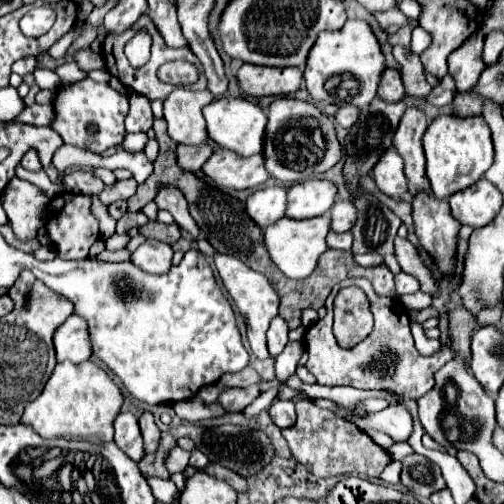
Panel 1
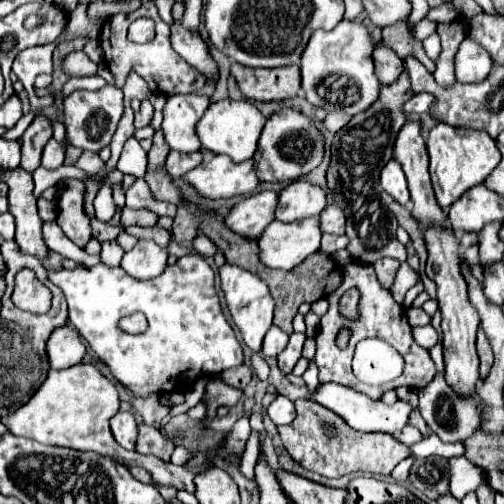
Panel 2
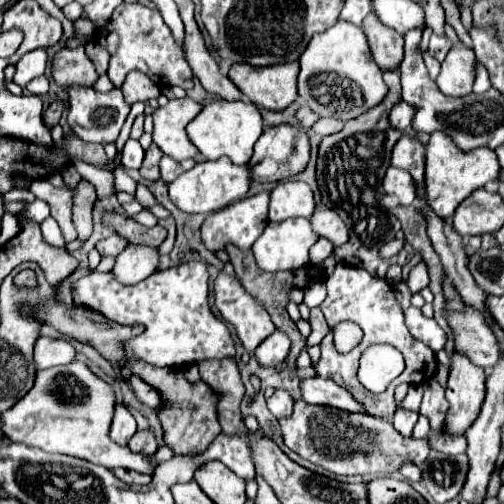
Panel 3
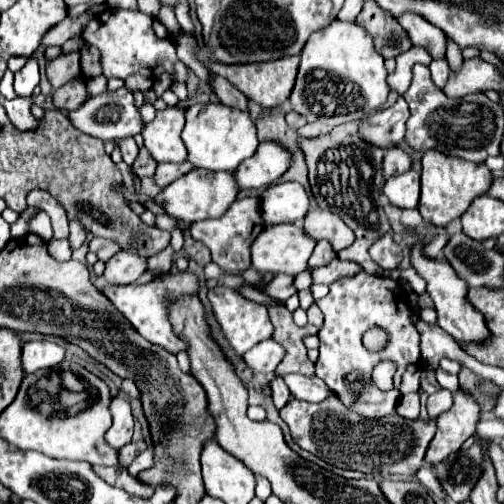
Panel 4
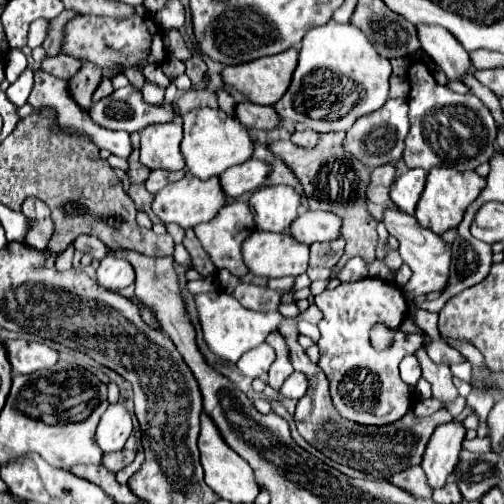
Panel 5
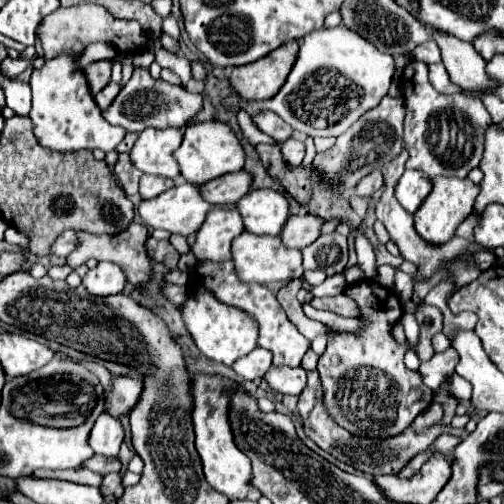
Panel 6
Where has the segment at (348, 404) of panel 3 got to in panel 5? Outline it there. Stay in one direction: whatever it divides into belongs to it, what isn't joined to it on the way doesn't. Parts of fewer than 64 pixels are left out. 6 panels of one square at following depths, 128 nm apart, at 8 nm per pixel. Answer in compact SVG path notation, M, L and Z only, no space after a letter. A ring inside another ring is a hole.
M292 372L292 374L284 380L284 384L280 386L280 394L284 394L286 398L296 398L296 400L300 400L300 398L304 396L306 388L308 388L306 376L304 376L302 372Z

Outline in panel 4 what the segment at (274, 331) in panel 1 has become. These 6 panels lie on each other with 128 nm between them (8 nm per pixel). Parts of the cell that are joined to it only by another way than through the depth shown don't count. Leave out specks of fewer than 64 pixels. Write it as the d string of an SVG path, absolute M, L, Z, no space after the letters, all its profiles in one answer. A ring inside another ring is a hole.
M270 338L256 344L252 350L248 350L244 354L244 362L254 374L270 374L276 370L282 356L284 356L284 350L280 350L280 344L276 344Z

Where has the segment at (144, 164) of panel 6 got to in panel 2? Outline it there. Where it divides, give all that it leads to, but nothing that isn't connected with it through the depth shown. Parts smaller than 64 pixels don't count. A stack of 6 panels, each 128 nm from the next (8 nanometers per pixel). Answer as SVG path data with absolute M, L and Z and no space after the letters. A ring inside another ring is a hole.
M174 94L166 98L166 106L162 110L164 114L162 132L166 144L172 150L184 154L200 150L200 140L194 132L194 126L208 106L210 98L198 94Z

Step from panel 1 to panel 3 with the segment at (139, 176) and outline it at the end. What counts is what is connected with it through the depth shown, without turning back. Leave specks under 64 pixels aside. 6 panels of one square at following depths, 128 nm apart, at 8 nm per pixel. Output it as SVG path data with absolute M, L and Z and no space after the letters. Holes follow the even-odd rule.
M128 140L126 142L126 162L122 162L126 168L140 168L144 158L144 150L138 140Z

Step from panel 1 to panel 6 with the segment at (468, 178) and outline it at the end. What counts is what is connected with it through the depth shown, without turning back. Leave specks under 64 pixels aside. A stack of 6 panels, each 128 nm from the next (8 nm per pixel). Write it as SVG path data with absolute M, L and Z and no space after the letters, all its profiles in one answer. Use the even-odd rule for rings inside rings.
M438 176L436 180L432 180L432 186L434 188L428 194L428 200L414 214L414 228L428 244L440 246L448 242L456 234L456 228L468 218L468 214L474 208L474 200L480 192L480 186L472 184L466 178L460 180L460 178L444 178L444 176Z

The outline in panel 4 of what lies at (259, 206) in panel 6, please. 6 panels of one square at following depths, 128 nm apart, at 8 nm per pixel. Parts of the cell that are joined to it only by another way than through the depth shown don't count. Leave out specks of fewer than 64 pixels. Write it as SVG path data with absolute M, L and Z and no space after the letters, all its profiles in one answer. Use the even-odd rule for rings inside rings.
M298 182L272 184L262 192L260 206L266 226L296 224L308 212L308 194Z

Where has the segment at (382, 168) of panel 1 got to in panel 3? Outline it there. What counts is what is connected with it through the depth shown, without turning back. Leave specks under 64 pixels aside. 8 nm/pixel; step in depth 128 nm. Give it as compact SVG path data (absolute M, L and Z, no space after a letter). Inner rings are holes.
M388 168L384 176L384 190L386 194L396 194L402 206L410 206L416 198L416 184L406 170Z

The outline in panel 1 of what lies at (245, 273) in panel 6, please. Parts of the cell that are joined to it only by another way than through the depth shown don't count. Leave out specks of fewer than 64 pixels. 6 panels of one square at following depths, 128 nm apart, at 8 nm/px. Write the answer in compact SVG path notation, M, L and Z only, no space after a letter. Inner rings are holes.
M322 214L322 216L316 216L316 218L308 218L308 220L288 220L288 218L282 218L280 222L274 222L272 226L268 226L264 230L266 250L268 250L270 258L272 258L272 262L288 278L302 280L308 274L312 274L320 254L328 250L328 246L326 246L328 230L330 230L330 216L328 214Z

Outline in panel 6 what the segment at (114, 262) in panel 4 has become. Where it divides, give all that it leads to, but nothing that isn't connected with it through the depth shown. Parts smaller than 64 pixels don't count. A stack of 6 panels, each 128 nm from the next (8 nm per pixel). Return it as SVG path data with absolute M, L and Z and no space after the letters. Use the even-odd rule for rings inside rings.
M98 262L98 266L88 270L88 274L82 278L82 284L88 292L92 292L92 296L112 296L122 292L126 276L116 264Z

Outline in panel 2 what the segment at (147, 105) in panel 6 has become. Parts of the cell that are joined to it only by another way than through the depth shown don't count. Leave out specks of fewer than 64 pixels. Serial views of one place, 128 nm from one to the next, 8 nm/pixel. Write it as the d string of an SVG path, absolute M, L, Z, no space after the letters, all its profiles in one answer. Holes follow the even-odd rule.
M104 86L96 92L88 90L74 90L70 96L64 98L64 124L66 124L66 140L82 150L100 152L104 146L110 144L116 126L122 118L122 90L116 86Z

